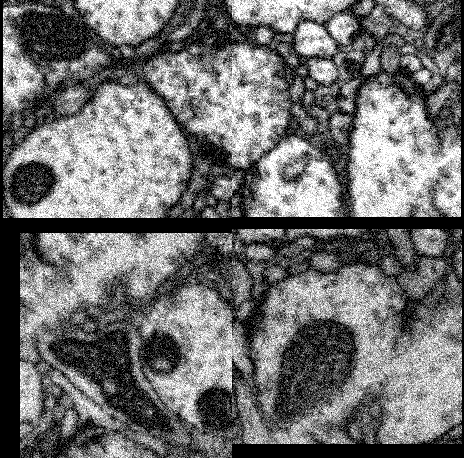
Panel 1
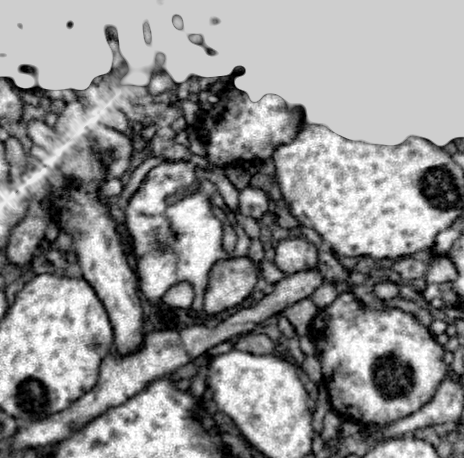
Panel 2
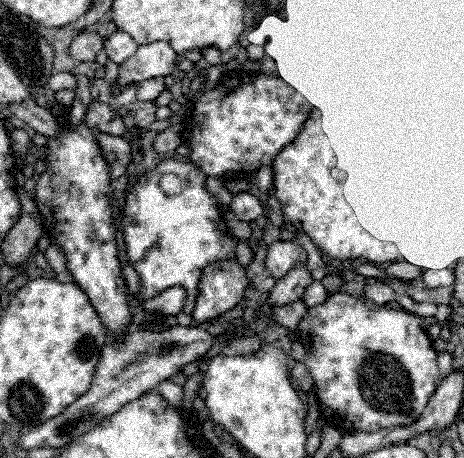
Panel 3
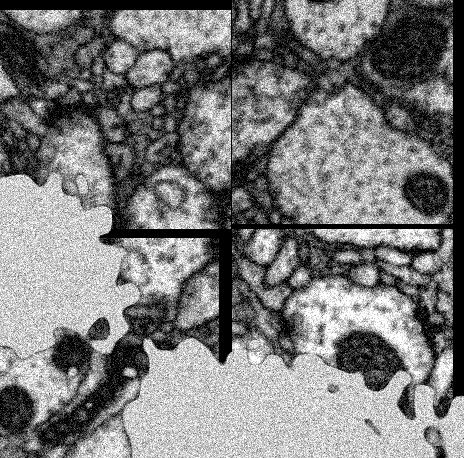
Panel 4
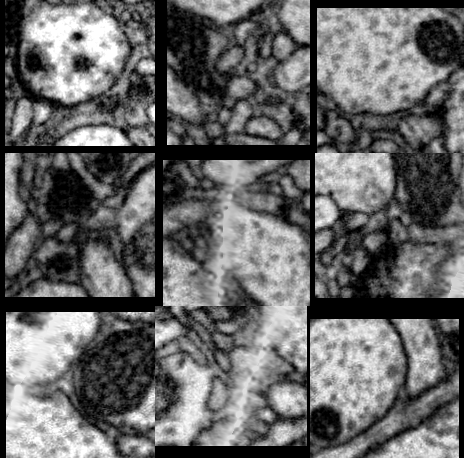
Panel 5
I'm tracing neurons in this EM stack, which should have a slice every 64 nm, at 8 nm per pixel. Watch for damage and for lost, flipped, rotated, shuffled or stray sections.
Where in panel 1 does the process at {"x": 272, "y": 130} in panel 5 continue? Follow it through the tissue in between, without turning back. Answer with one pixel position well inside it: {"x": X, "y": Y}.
{"x": 346, "y": 96}

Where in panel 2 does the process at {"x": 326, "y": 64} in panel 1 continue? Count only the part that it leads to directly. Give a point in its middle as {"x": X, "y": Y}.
{"x": 158, "y": 84}

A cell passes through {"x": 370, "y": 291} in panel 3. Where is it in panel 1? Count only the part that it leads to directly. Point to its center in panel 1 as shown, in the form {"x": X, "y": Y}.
{"x": 323, "y": 261}

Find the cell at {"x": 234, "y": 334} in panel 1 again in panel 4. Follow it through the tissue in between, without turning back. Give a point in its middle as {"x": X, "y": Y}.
{"x": 447, "y": 362}

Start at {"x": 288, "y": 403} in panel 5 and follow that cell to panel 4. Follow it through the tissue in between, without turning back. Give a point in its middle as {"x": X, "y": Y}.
{"x": 265, "y": 243}

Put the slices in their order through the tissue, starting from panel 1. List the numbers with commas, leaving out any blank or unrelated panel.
1, 4, 3, 2, 5

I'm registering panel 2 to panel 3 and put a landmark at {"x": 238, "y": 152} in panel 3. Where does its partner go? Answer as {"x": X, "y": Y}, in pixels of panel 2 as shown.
{"x": 245, "y": 146}

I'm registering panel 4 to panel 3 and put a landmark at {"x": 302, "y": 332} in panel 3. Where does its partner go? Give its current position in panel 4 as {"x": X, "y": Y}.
{"x": 290, "y": 320}

